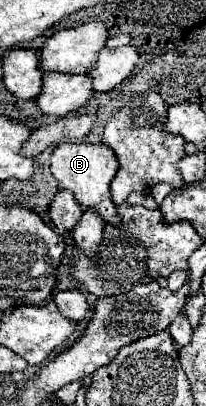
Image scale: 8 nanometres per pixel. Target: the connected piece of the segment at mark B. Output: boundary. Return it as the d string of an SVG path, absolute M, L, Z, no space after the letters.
M61 143L51 153L51 173L57 179L59 189L69 189L75 195L75 201L81 205L81 209L95 209L107 225L121 223L121 219L117 219L117 209L111 201L109 191L109 183L115 177L117 169L119 163L115 159L115 153L103 143Z

